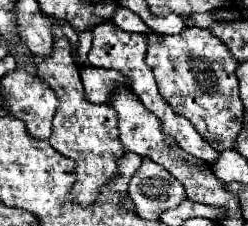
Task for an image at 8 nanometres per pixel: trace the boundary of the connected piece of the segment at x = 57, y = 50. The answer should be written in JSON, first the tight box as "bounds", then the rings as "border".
{"bounds":[29,26,125,206],"border":[[[61,26],[53,28],[53,50],[49,58],[41,58],[31,54],[29,60],[37,66],[37,76],[51,86],[51,90],[59,98],[57,114],[53,118],[51,126],[51,138],[49,144],[63,154],[65,158],[71,158],[77,168],[77,182],[73,186],[71,198],[77,200],[81,206],[91,206],[97,196],[99,188],[107,184],[115,176],[117,160],[125,154],[121,142],[119,142],[119,128],[117,128],[117,112],[107,104],[91,104],[87,102],[83,94],[83,84],[79,76],[79,66],[75,64],[69,48],[69,40],[65,34],[61,34]]]}

